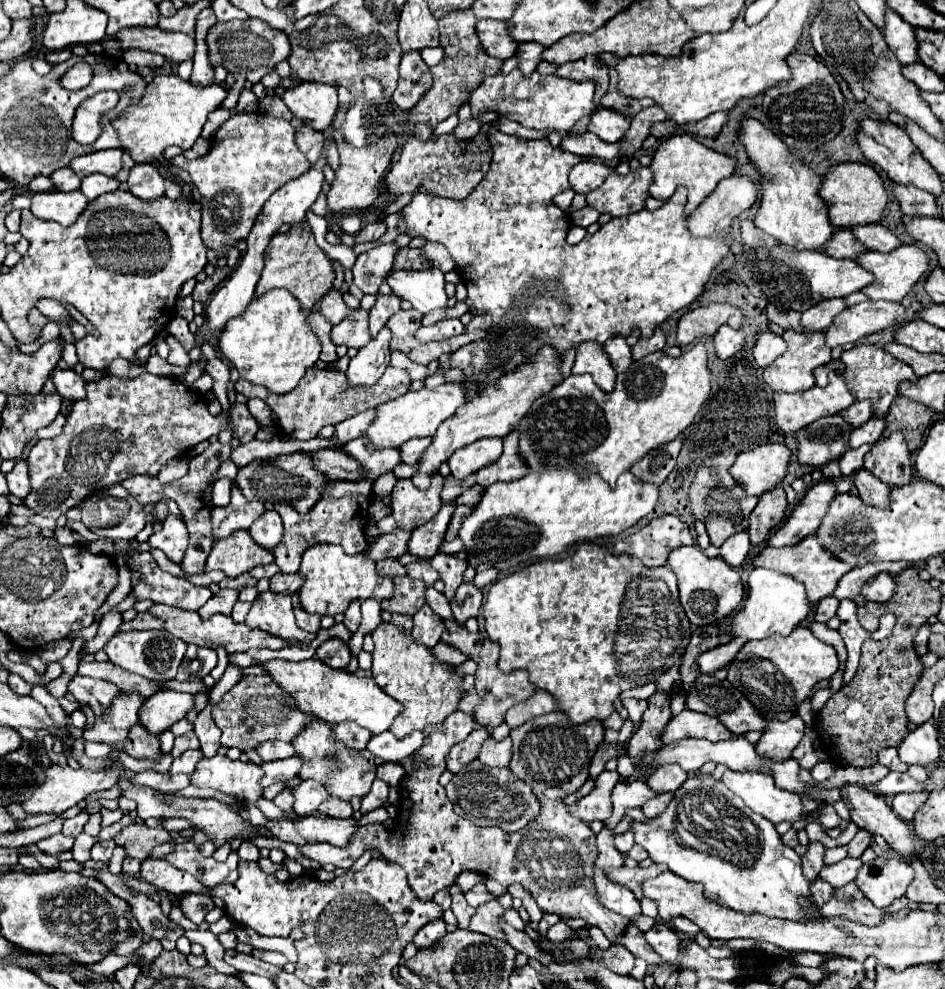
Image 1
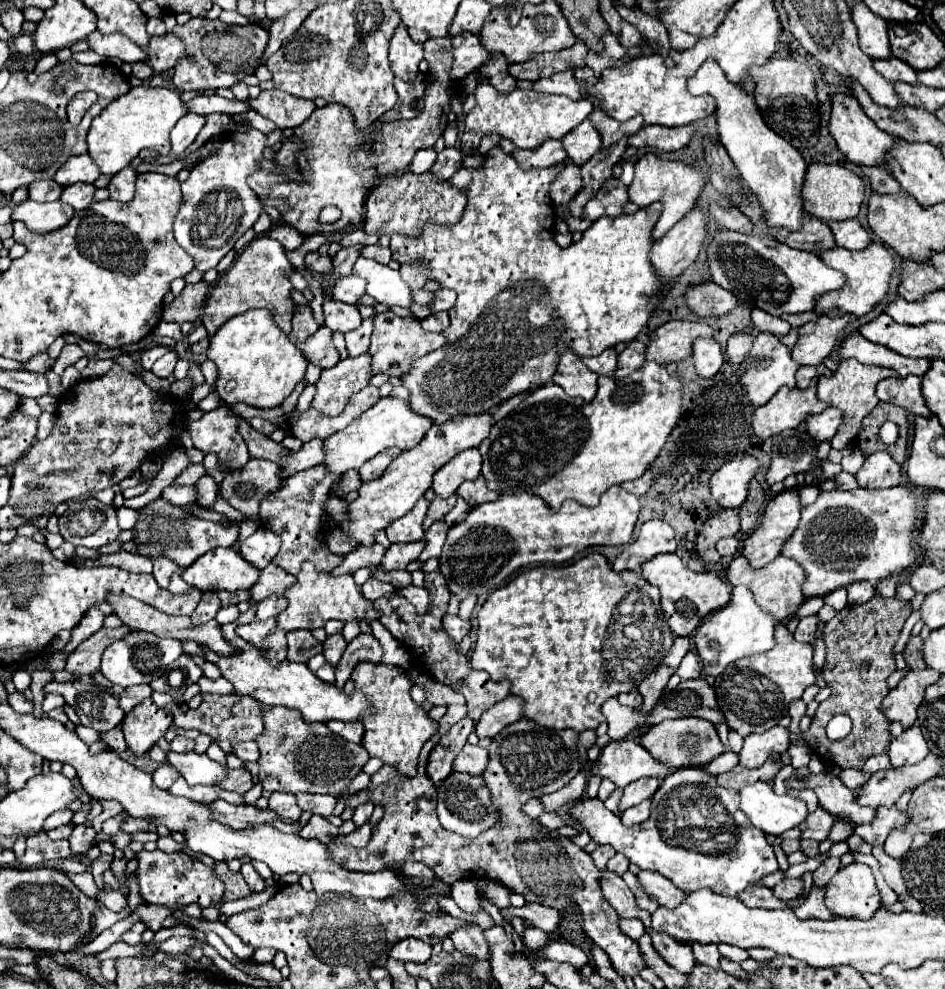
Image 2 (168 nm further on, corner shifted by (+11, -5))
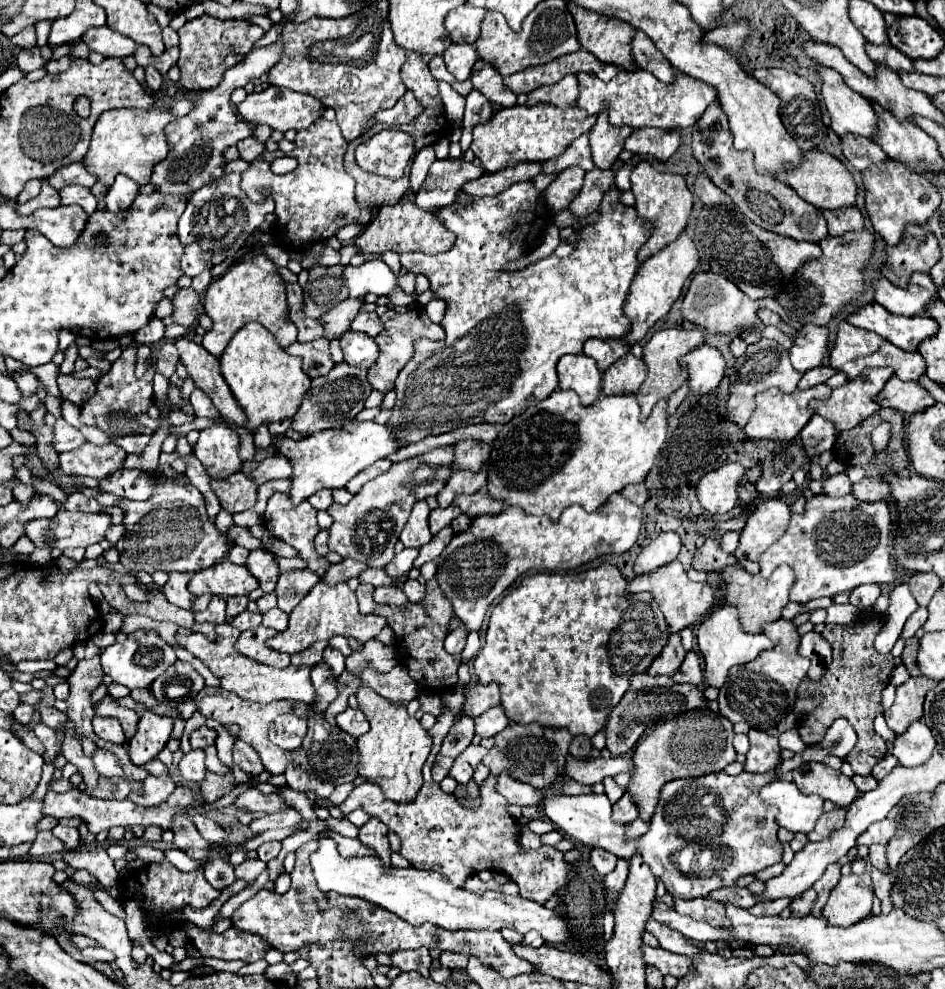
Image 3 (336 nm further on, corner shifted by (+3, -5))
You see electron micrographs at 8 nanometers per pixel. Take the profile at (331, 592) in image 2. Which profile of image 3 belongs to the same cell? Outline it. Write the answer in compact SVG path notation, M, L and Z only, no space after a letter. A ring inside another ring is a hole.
M320 580L302 600L300 604L290 612L290 624L288 630L276 634L274 638L268 638L268 646L276 648L280 652L300 652L308 648L316 640L328 640L334 634L342 636L352 636L360 644L366 640L372 640L380 634L380 630L386 626L384 616L370 616L370 614L360 614L358 612L358 602L354 590L350 590L348 582L338 582L336 586L328 586L324 580Z

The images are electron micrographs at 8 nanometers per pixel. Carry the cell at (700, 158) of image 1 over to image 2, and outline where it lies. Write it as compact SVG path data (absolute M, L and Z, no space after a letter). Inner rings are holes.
M644 154L636 164L634 164L634 180L632 184L628 186L628 196L630 196L630 202L634 202L638 208L646 208L650 206L652 202L660 202L662 204L662 214L652 230L652 238L658 240L662 238L684 214L688 214L694 204L696 204L696 198L700 196L702 188L704 188L704 178L702 174L692 168L692 166L686 166L684 162L672 162L672 160L662 160L654 154Z

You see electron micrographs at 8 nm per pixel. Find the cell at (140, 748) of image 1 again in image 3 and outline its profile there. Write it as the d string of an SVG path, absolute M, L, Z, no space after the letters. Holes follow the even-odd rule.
M94 716L92 726L94 726L96 736L102 738L102 740L108 740L108 742L114 742L114 744L124 744L126 742L126 736L124 736L124 732L120 728L120 722L116 718Z

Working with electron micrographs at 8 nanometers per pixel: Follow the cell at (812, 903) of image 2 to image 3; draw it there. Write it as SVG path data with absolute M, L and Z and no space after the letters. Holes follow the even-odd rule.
M810 888L810 890L806 890L802 896L798 896L796 900L792 900L792 904L790 904L792 916L796 916L796 918L810 916L814 902L816 902L816 890Z

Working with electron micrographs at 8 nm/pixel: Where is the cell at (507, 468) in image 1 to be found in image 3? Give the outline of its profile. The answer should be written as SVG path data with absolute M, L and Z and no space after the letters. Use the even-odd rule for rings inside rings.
M480 490L480 492L474 492L474 494L460 494L460 496L456 496L454 504L458 504L460 510L466 512L470 518L482 516L486 512L504 510L504 502L494 500L486 490Z

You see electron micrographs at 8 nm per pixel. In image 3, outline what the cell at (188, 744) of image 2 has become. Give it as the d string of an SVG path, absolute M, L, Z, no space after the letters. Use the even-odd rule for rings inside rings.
M200 726L198 730L194 730L192 734L190 734L190 746L192 748L204 748L204 746L208 746L208 744L214 744L214 740L216 740L216 732L214 730L210 730L210 728L206 728L206 726Z

